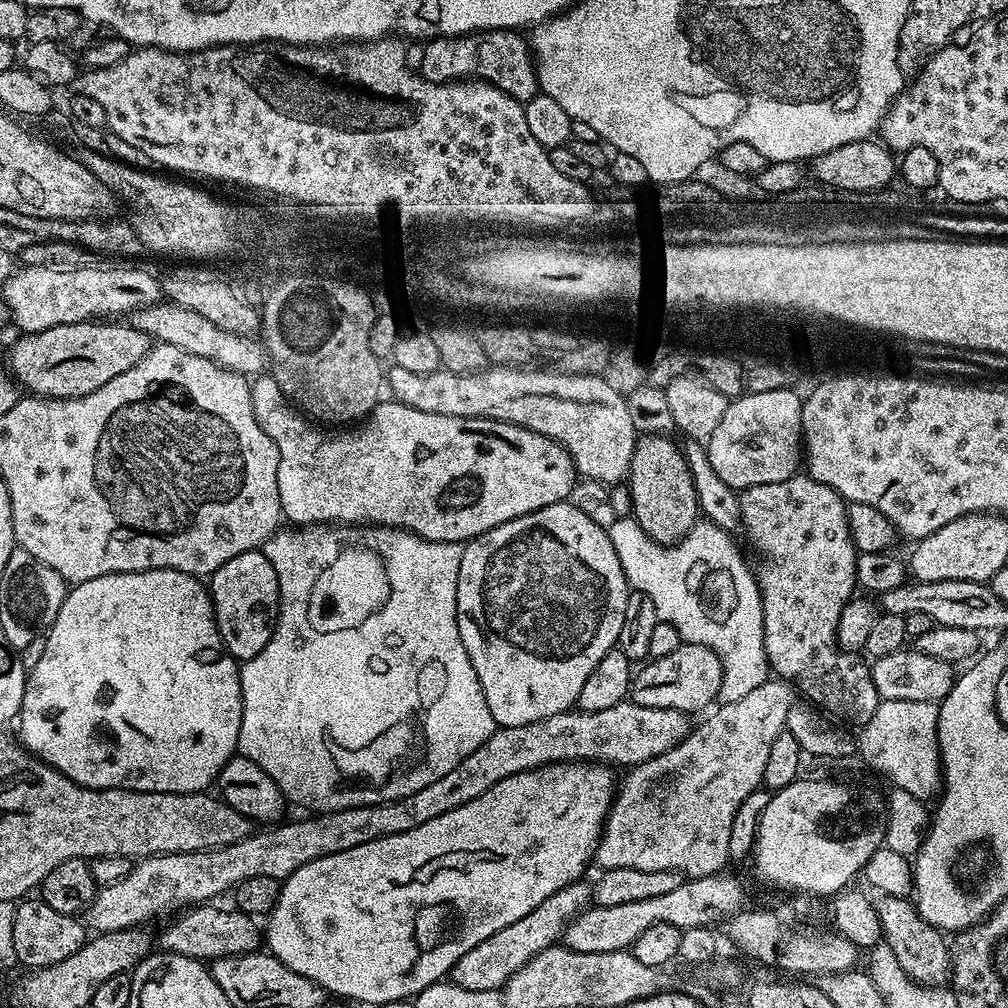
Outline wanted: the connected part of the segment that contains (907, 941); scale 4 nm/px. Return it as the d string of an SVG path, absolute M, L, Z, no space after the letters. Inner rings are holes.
M877 895L874 907L880 919L880 931L883 943L894 950L898 966L916 984L925 984L927 988L947 985L952 979L952 949L945 933L930 926L917 912L911 899L902 896Z

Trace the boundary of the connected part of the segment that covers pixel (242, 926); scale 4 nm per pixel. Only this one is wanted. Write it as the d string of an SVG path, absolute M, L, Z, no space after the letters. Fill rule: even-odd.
M192 906L187 910L181 911L177 920L172 920L164 928L164 933L158 936L158 944L163 951L173 952L174 954L182 954L189 956L195 960L203 960L211 962L222 958L223 956L237 956L238 954L246 954L247 952L255 952L261 947L262 932L256 929L257 921L249 916L247 912L239 910L231 910L227 912L224 908L212 908L216 906Z

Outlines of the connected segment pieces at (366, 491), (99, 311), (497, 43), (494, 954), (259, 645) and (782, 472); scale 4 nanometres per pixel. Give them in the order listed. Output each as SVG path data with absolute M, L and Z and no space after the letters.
M261 374L251 381L250 402L254 406L254 418L258 418L258 426L270 434L274 446L278 446L278 498L283 519L292 526L383 526L386 528L403 528L434 542L454 542L464 544L476 536L494 530L502 522L510 522L519 516L530 514L534 510L542 510L542 506L559 504L567 501L572 492L572 483L578 480L576 468L572 465L570 454L557 441L546 438L534 430L526 430L510 422L498 422L486 418L454 418L450 414L430 414L422 410L414 410L397 400L385 399L376 405L376 409L368 413L362 426L352 426L340 430L337 436L331 436L323 427L317 426L311 419L305 418L286 399L284 391L270 374Z
M20 266L3 284L2 292L2 299L11 312L11 323L17 324L20 327L19 331L24 334L50 330L50 326L96 322L101 318L124 318L140 308L149 308L152 304L161 303L162 300L161 281L155 280L146 269L107 266L75 271L55 271L43 266Z
M499 28L489 32L468 32L465 36L437 36L423 45L418 71L430 82L451 84L453 80L485 80L518 101L537 95L538 81L532 50L519 31Z
M577 882L558 890L558 894L550 894L550 898L546 898L542 906L530 910L526 918L518 918L518 922L498 930L498 934L490 934L490 938L478 942L478 946L466 950L466 954L462 954L452 968L451 983L465 990L500 992L505 982L518 974L518 970L522 970L522 966L534 958L534 954L542 954L542 950L553 947L561 939L566 925L593 903L593 885L584 883Z
M257 550L238 554L238 558L230 558L230 562L222 562L222 566L218 566L218 570L210 577L210 591L216 625L222 634L222 642L226 650L237 662L254 658L254 654L258 654L264 649L266 642L270 642L276 629L276 619L280 613L278 574L274 574L274 566L270 566L270 558L266 558L263 551Z
M792 388L748 392L729 403L722 422L706 441L710 465L735 490L782 482L797 475L802 464L802 396Z

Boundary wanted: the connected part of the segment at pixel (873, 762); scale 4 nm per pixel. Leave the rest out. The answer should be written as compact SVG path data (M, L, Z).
M883 700L870 722L864 724L857 735L860 758L874 770L886 776L897 788L929 801L942 786L943 768L940 767L940 748L937 746L937 722L940 713L935 702Z

